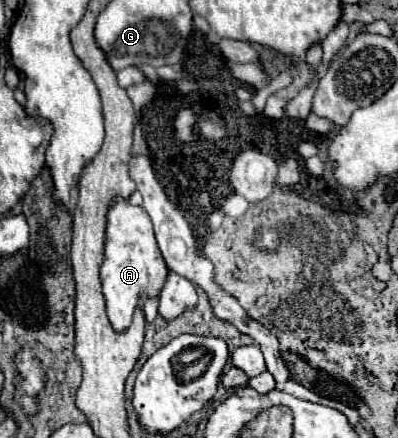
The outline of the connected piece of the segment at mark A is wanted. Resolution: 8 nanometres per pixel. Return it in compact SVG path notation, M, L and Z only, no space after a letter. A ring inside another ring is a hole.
M120 198L114 200L108 214L104 254L106 254L106 260L100 268L100 276L102 276L106 306L108 306L108 318L114 330L124 332L132 322L132 314L136 306L146 296L158 296L168 276L168 266L160 254L160 248L154 238L152 222L144 208L132 206Z

